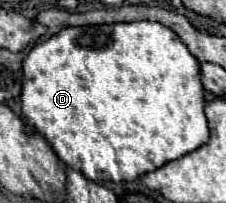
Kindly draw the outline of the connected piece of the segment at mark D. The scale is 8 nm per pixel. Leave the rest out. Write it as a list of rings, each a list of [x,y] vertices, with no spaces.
[[[136,21],[136,23],[112,23],[112,25],[94,25],[94,27],[66,27],[60,33],[52,35],[48,41],[36,43],[32,51],[24,57],[22,61],[22,115],[24,115],[24,131],[28,135],[42,135],[52,151],[58,155],[58,159],[74,169],[82,171],[84,177],[96,181],[96,183],[120,183],[120,181],[134,181],[150,171],[156,171],[168,161],[180,159],[186,153],[196,151],[202,147],[208,137],[208,123],[204,115],[204,89],[200,83],[200,69],[198,69],[198,59],[190,55],[186,45],[178,39],[178,35],[152,21]]]

